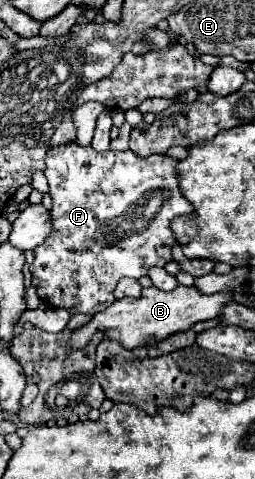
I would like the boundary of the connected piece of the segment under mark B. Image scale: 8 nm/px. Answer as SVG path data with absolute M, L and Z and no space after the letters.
M177 285L173 291L161 291L154 286L143 288L142 296L139 299L131 299L131 297L117 299L107 309L95 313L87 325L75 329L71 335L71 347L75 347L75 349L87 347L91 337L97 333L97 329L103 329L105 337L121 343L125 349L143 347L149 341L159 343L173 333L191 329L199 321L215 319L221 313L223 305L227 301L231 301L231 295L233 295L231 291L205 295L205 293L199 293L195 287L185 287L185 285Z

